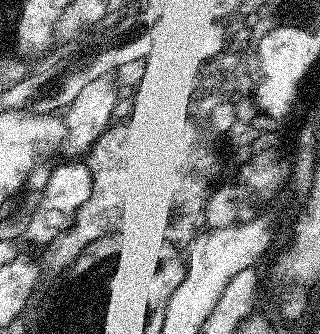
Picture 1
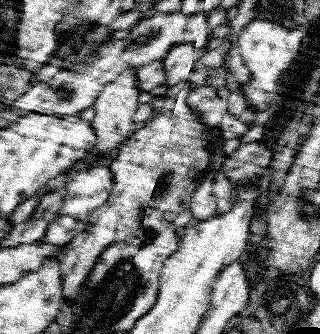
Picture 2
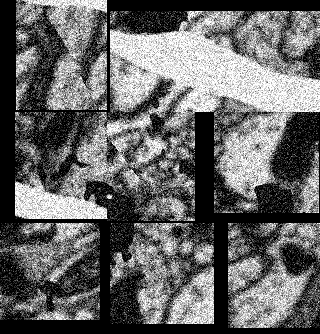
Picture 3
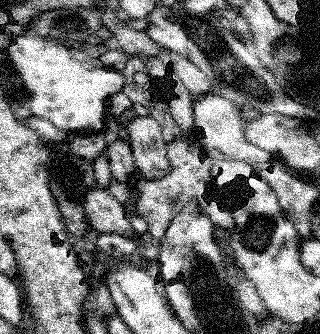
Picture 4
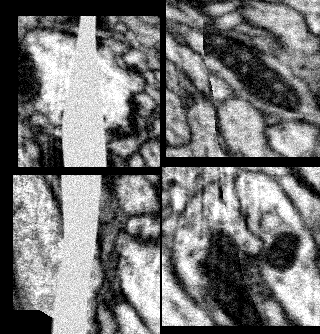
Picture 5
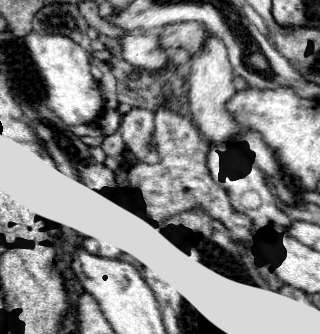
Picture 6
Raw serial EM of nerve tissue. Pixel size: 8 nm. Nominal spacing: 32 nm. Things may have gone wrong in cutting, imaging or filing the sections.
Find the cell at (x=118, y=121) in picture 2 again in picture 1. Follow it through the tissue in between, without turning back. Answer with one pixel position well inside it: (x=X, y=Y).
(x=90, y=111)

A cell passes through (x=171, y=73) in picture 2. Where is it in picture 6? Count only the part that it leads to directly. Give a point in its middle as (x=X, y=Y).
(x=139, y=51)

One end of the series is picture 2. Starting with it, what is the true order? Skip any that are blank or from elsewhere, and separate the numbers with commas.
2, 1, 6, 3, 5, 4

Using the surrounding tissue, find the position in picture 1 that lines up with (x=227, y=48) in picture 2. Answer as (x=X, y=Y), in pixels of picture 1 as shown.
(x=247, y=52)

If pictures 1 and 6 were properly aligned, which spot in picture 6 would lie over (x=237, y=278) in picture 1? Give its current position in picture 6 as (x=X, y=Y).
(x=93, y=301)

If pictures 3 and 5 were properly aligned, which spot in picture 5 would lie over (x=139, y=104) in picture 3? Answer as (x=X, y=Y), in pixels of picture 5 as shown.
(x=319, y=193)

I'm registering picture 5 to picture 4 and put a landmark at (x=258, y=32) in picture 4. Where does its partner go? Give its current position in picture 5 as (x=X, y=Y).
(x=294, y=45)

